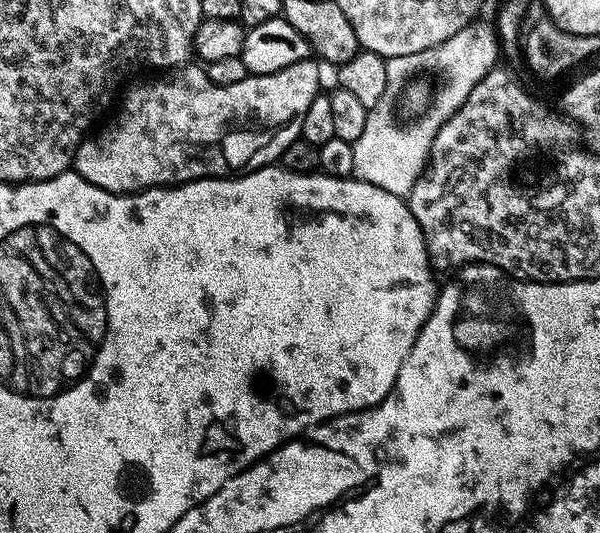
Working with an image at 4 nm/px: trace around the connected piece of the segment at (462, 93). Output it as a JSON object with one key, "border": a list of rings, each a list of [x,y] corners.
{"border":[[[493,20],[469,21],[456,35],[452,35],[436,48],[416,55],[386,58],[388,71],[387,94],[398,95],[406,89],[408,82],[415,75],[422,75],[425,69],[435,69],[442,73],[442,82],[433,90],[429,105],[421,115],[415,116],[406,126],[394,122],[394,113],[390,110],[391,102],[384,100],[368,112],[368,123],[364,123],[364,131],[360,139],[352,142],[352,163],[354,176],[364,183],[372,183],[376,187],[384,187],[384,191],[392,191],[392,195],[403,199],[409,198],[412,187],[420,179],[420,175],[428,167],[432,143],[436,139],[436,131],[440,131],[447,119],[472,95],[472,87],[488,75],[488,71],[496,68],[500,61],[498,48],[498,31]]]}

